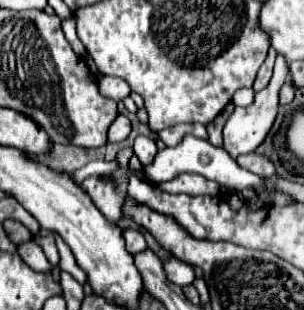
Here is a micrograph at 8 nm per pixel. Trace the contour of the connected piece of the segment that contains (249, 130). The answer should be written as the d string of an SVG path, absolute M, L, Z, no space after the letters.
M278 55L276 57L276 65L274 65L274 75L272 81L268 83L268 87L264 87L262 91L256 93L256 99L250 107L236 107L234 113L230 115L230 119L224 125L224 149L232 155L238 157L240 153L252 153L268 135L268 131L272 129L276 115L278 115L278 91L284 85L284 81L288 79L288 61Z

